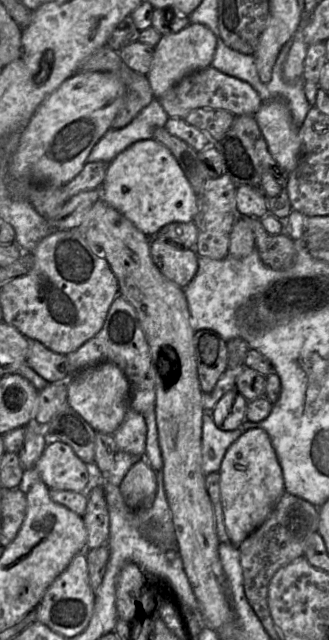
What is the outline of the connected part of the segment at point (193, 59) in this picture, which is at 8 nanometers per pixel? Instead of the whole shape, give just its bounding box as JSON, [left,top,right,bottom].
[147,23,216,99]

